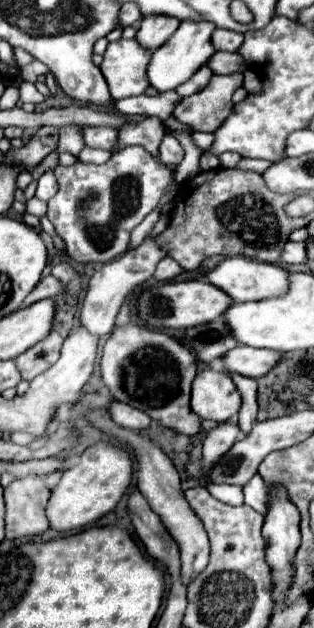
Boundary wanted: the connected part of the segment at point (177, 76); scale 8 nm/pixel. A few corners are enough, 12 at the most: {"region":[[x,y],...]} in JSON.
{"region":[[182,22],[148,62],[156,92],[176,90],[216,52],[214,24]]}

